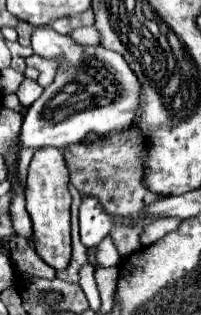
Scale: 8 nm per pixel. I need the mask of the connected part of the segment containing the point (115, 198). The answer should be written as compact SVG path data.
M136 129L112 133L92 145L70 145L64 149L64 157L68 161L70 181L82 195L92 193L92 197L100 197L100 203L104 205L104 209L108 209L108 213L130 217L132 213L140 213L140 209L160 199L148 193L148 189L144 189L144 183L140 181L140 177L144 177L144 165L140 165L140 161L144 161L144 149L140 133L136 133Z

